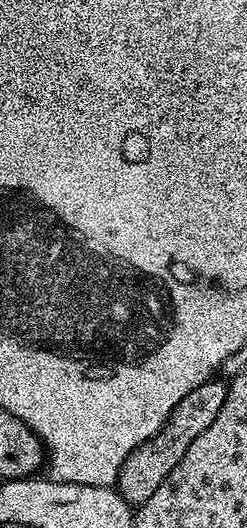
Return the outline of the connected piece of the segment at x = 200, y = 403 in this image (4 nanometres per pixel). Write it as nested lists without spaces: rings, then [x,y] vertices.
[[[211,377],[196,389],[192,389],[192,393],[188,393],[188,397],[184,397],[180,405],[172,409],[162,428],[135,451],[128,453],[118,474],[116,489],[131,508],[141,507],[144,501],[148,501],[148,497],[152,497],[152,493],[156,493],[156,489],[160,489],[164,477],[168,477],[168,473],[172,473],[172,469],[180,465],[184,453],[188,453],[188,445],[192,445],[192,441],[196,441],[196,437],[200,437],[200,433],[204,433],[204,429],[208,429],[212,421],[216,421],[216,413],[220,413],[224,406],[227,389],[227,384],[221,381],[223,382],[221,378]]]

